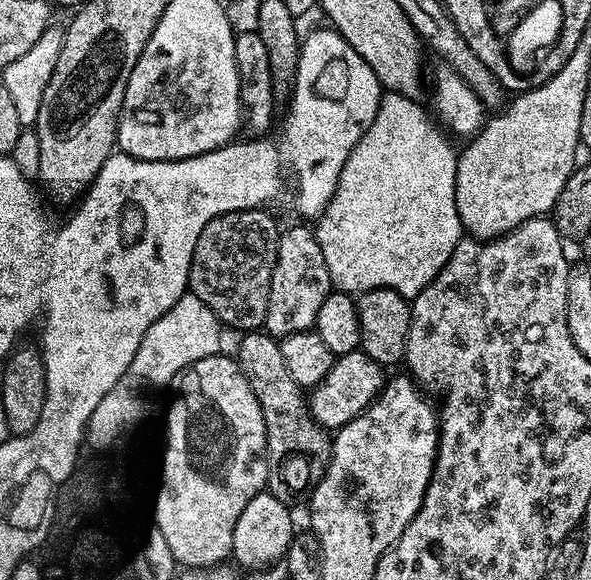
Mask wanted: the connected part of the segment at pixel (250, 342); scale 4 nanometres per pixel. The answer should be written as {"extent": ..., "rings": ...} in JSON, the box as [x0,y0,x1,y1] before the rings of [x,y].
{"extent":[234,332,332,494],"rings":[[[248,332],[243,335],[234,357],[244,369],[254,392],[264,409],[264,423],[268,433],[268,460],[274,464],[274,478],[288,490],[300,494],[318,485],[332,454],[329,431],[312,419],[305,391],[286,368],[282,360],[280,342],[267,332]]]}

